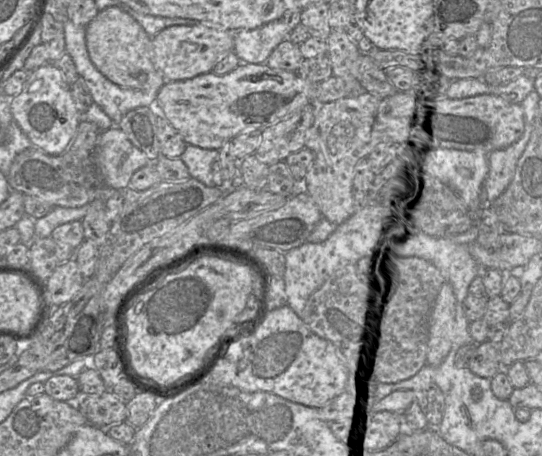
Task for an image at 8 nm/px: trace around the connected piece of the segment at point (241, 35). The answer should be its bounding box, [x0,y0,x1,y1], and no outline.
[233,18,289,63]

